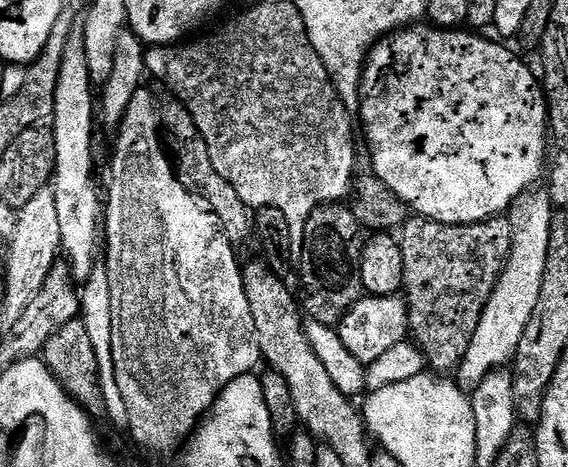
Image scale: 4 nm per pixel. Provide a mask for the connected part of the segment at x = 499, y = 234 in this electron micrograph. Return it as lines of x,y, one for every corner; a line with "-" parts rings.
409,215
399,233
400,249
404,259
404,287
408,302
408,327
415,343
424,352
425,361
432,364
437,373
448,374
459,369
470,338
478,330
482,310
498,282
500,272
508,263
512,245
512,227
507,218
483,220
477,224
443,224
437,220
427,220
424,216

